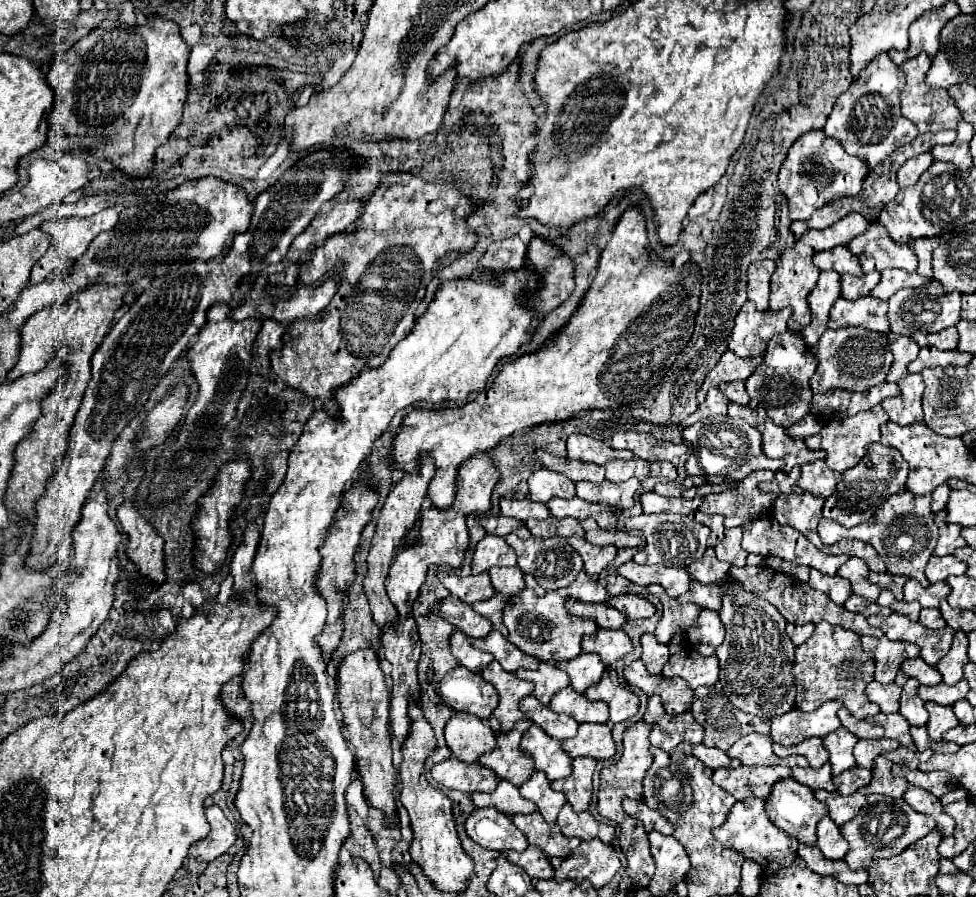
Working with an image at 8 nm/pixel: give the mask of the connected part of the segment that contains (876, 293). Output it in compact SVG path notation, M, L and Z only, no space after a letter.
M884 269L878 287L874 287L868 295L876 297L876 299L888 299L898 289L920 287L920 285L926 285L926 283L928 283L928 279L918 275L918 273L908 273L908 271L902 271L902 269Z

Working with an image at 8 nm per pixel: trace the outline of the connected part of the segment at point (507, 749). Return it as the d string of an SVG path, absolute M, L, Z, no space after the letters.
M520 721L510 733L498 733L498 747L478 759L478 763L492 769L498 779L506 779L516 787L526 783L534 771L532 759L520 753L520 739L528 725L530 721Z

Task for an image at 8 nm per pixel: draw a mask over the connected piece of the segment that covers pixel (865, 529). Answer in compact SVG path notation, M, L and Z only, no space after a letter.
M908 489L898 491L896 495L890 495L884 501L884 505L868 521L864 521L852 529L846 529L832 519L822 519L818 523L818 535L826 545L832 545L832 543L840 541L842 537L866 541L884 559L888 573L908 575L908 577L920 581L922 585L928 585L928 579L924 577L924 567L926 567L928 559L932 557L936 539L938 539L938 527L934 523L934 513L930 509L930 495L912 495Z

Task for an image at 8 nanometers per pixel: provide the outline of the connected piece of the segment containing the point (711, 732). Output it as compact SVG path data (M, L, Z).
M714 685L714 687L700 687L700 689L694 691L692 713L694 713L696 721L706 731L706 737L704 737L702 743L706 747L716 747L716 749L722 749L722 751L728 751L736 743L736 739L740 739L740 737L744 737L748 733L764 733L766 735L768 733L768 723L770 723L770 721L758 719L756 715L748 715L748 713L736 709L718 685Z

